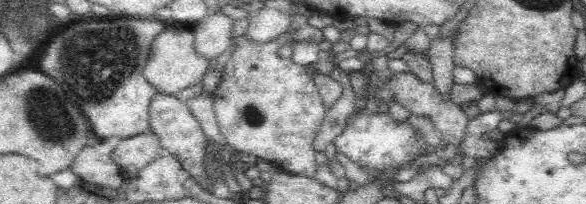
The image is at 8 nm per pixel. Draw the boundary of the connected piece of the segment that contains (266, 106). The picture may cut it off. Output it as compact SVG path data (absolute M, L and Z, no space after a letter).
M289 33L280 35L271 42L249 44L245 34L235 38L235 52L213 92L214 114L223 139L238 152L268 160L287 173L314 178L318 164L313 143L328 108L304 67L279 56L282 46L295 42Z

